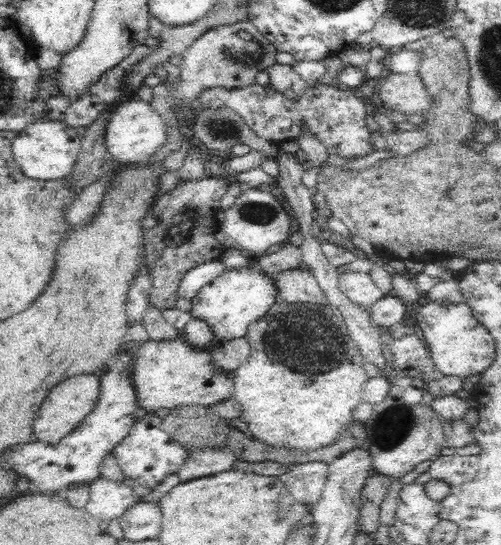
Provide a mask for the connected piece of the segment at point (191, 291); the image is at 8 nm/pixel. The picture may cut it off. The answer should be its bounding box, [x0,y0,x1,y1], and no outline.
[178,259,225,298]

